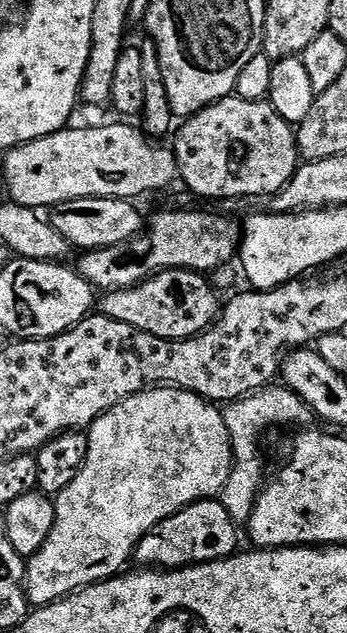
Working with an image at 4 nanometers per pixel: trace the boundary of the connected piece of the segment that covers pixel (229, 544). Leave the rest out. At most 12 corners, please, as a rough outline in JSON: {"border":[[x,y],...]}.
{"border":[[221,500],[185,505],[134,548],[142,567],[234,556],[239,526]]}

